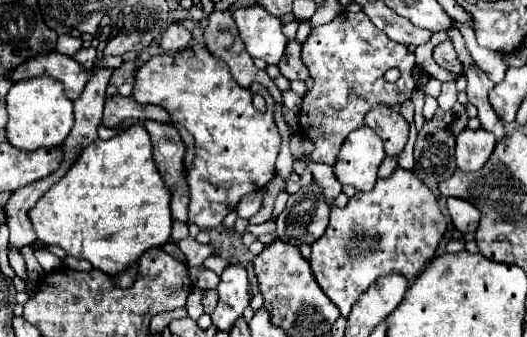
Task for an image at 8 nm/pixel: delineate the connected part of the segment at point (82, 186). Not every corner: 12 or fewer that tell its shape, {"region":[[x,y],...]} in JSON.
{"region":[[150,135],[84,147],[28,211],[108,275],[170,239]]}

